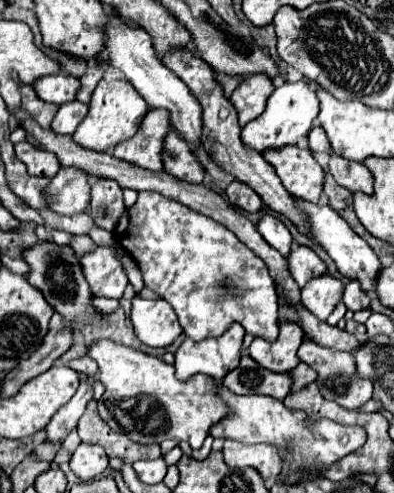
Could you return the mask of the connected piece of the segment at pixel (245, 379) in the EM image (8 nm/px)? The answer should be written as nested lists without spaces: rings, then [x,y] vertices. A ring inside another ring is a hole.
[[[242,355],[240,365],[232,369],[222,383],[236,395],[272,395],[284,399],[290,393],[292,377],[286,373],[270,373],[270,369],[260,369],[260,365],[250,357]]]

